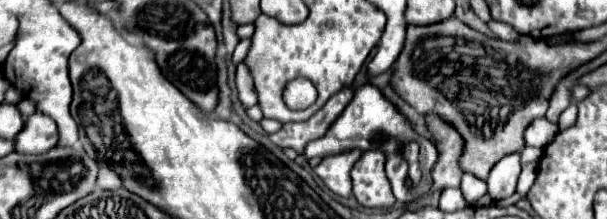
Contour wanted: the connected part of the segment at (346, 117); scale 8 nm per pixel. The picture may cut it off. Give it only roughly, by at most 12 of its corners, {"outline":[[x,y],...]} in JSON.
{"outline":[[360,86],[306,158],[380,148],[398,202],[410,202],[400,146],[418,140],[376,86]]}

